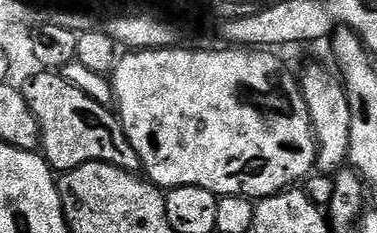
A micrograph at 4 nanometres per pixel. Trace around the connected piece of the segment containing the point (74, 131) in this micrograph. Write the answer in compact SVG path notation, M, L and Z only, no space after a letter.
M43 69L38 73L39 75L32 76L26 84L21 84L20 90L24 101L28 101L28 109L32 109L32 113L40 125L41 154L55 172L65 173L85 163L110 163L125 171L135 173L142 171L142 162L124 133L122 120L110 107L101 107L99 103L92 101L92 97L80 93L80 89L76 89L76 85L68 85L68 81L60 73Z

